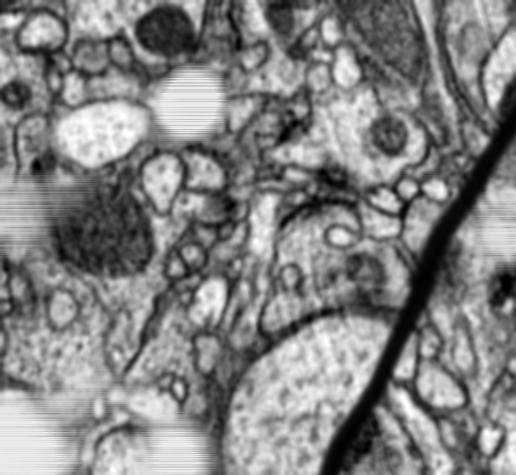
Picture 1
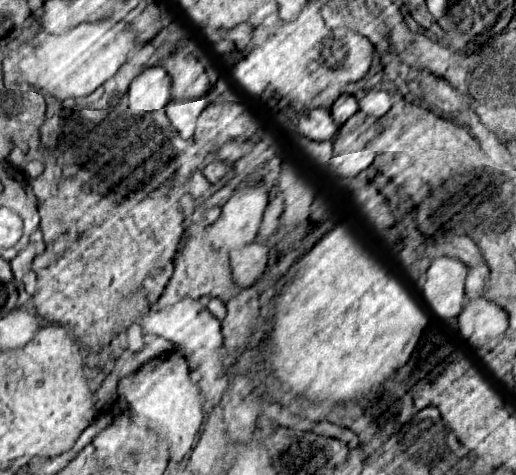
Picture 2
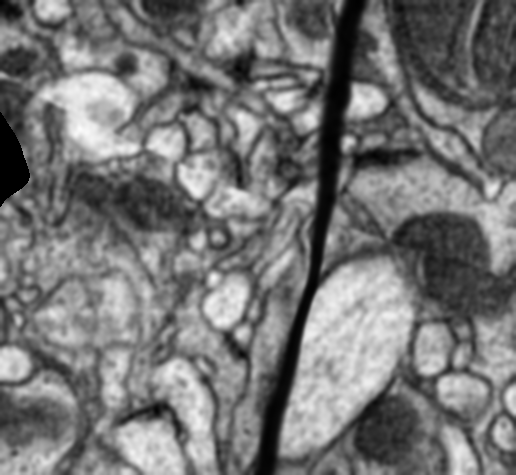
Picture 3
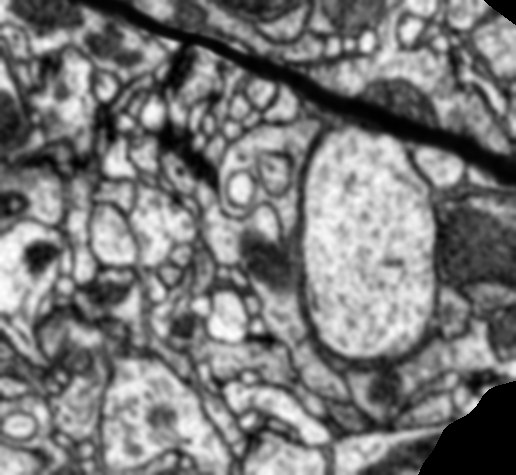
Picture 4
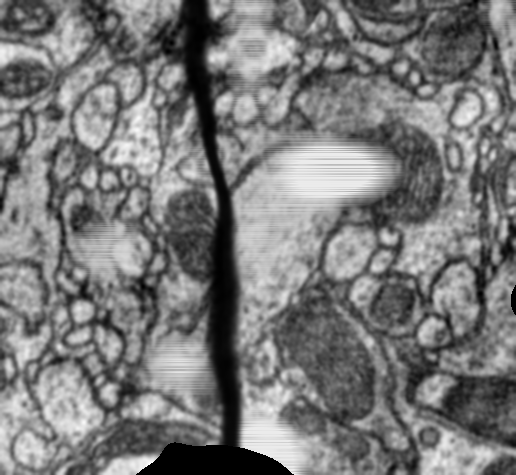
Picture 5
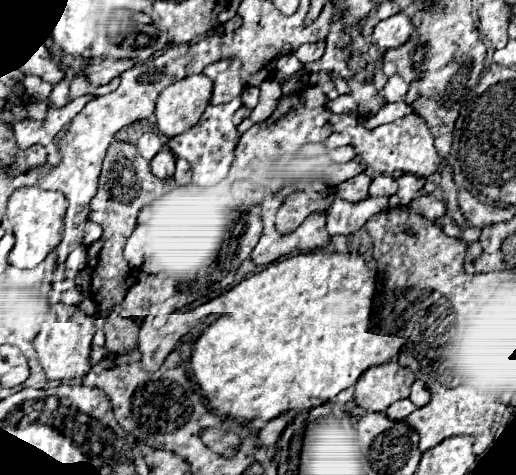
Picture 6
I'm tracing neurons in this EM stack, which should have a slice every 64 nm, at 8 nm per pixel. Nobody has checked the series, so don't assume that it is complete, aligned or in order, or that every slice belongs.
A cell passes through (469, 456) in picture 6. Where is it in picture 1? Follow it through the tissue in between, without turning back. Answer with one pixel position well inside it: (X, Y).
(512, 466)

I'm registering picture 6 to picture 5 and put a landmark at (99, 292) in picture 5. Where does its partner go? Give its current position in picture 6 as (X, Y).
(96, 254)

